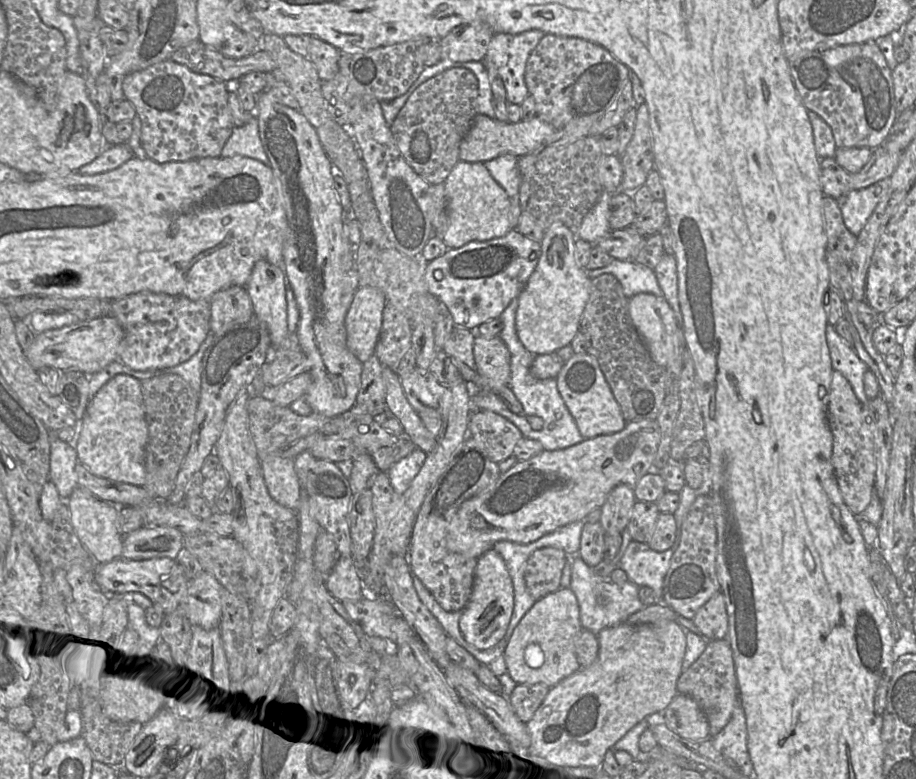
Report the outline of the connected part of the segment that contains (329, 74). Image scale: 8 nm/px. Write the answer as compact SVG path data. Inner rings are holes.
M310 36L307 50L321 81L332 80L338 71L339 50L316 36Z

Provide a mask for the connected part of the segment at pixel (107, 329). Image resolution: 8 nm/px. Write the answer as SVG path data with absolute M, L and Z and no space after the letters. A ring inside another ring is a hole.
M104 315L36 334L26 357L36 371L49 367L59 371L80 371L91 376L119 359L123 337L124 331L118 321L112 315Z

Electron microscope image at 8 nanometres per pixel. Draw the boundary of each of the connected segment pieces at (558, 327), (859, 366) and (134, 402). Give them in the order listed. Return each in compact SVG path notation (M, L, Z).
M556 222L545 229L541 256L525 287L516 297L515 326L519 340L533 355L549 354L569 346L580 329L590 293L590 278L575 258L577 236Z
M829 323L826 327L826 340L833 369L847 379L856 397L867 404L869 399L864 392L863 376L870 369Z
M118 374L103 385L88 404L75 448L78 461L98 477L143 487L147 441L141 384L132 376Z

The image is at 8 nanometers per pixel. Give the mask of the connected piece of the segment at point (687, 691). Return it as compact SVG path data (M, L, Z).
M727 639L707 640L700 657L677 681L678 694L693 699L704 712L710 727L710 737L716 736L729 723L738 704L738 686L732 651Z

